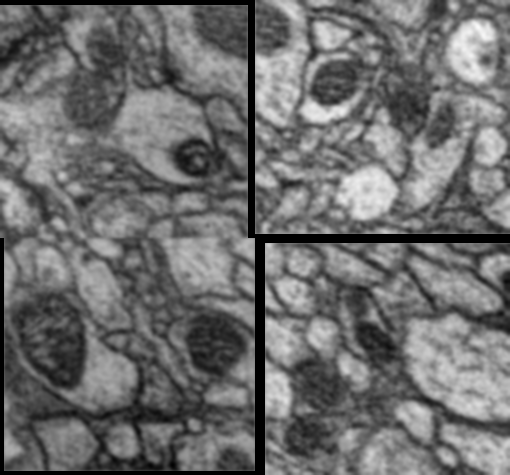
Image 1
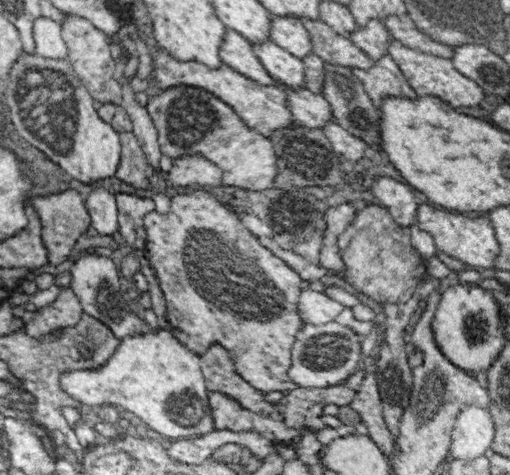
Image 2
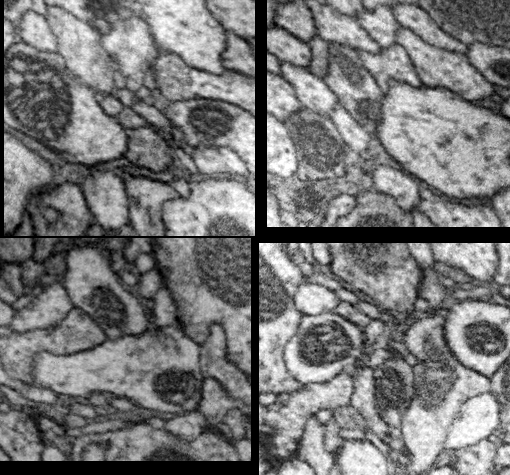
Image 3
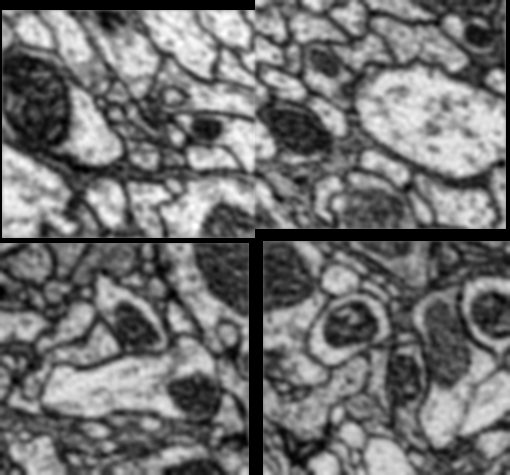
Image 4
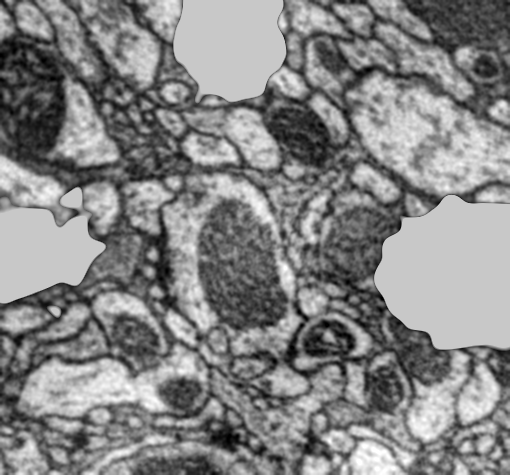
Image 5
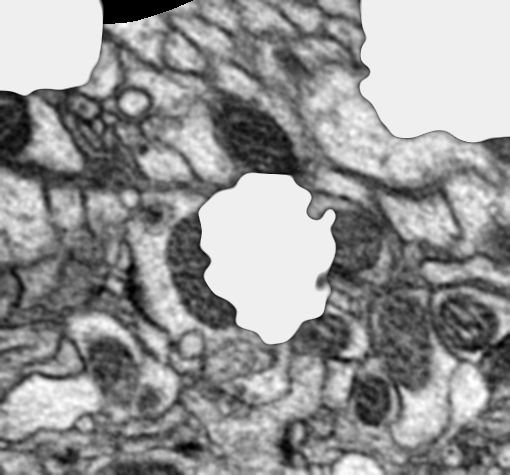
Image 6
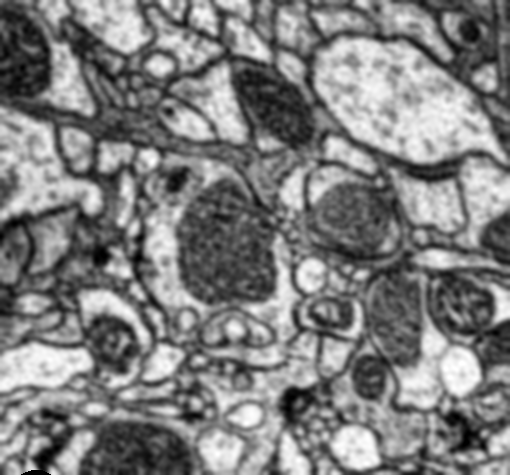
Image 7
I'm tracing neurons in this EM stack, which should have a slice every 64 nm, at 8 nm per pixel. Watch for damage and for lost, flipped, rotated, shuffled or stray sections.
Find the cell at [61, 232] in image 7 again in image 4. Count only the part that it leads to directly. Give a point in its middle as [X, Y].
[68, 249]

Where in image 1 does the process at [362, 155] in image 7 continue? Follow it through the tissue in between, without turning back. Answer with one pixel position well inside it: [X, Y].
[417, 416]

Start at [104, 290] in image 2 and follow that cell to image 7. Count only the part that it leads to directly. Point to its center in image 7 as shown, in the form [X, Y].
[118, 335]

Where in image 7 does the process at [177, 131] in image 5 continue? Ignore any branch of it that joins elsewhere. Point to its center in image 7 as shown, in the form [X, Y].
[150, 95]

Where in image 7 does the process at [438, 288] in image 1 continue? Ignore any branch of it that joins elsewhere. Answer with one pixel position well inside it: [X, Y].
[397, 18]

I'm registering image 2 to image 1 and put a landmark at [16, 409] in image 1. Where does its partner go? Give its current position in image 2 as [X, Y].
[18, 176]

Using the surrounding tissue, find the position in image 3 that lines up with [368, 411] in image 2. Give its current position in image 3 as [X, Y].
[368, 407]

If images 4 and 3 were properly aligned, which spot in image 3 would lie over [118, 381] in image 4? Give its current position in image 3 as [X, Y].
[96, 366]

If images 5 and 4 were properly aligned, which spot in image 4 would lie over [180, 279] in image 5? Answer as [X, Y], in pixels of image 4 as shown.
[178, 272]

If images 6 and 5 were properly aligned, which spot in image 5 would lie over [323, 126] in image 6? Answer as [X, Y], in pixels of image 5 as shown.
[358, 118]

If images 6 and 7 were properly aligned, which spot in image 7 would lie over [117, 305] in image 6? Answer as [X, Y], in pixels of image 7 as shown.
[121, 277]

